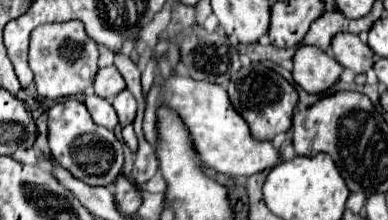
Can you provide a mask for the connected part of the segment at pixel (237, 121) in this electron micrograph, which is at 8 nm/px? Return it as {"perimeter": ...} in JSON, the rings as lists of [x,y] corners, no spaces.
{"perimeter":[[[171,75],[167,81],[155,79],[149,95],[147,95],[147,109],[143,119],[143,133],[145,139],[151,145],[157,145],[159,133],[157,133],[157,111],[159,107],[171,107],[187,127],[195,153],[199,155],[199,161],[205,167],[211,167],[223,175],[243,175],[249,177],[257,171],[269,169],[279,163],[279,153],[269,141],[255,141],[249,133],[247,123],[243,117],[231,107],[227,91],[221,85],[207,83],[207,81],[195,81],[191,77]]]}

